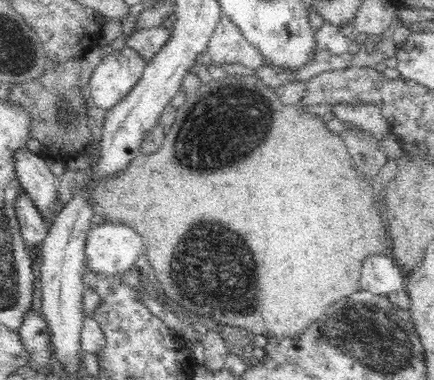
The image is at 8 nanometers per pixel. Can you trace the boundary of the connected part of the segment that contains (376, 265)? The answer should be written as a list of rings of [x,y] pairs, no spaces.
[[[378,254],[364,260],[360,288],[384,296],[391,292],[404,289],[402,270],[394,264],[392,258]]]

